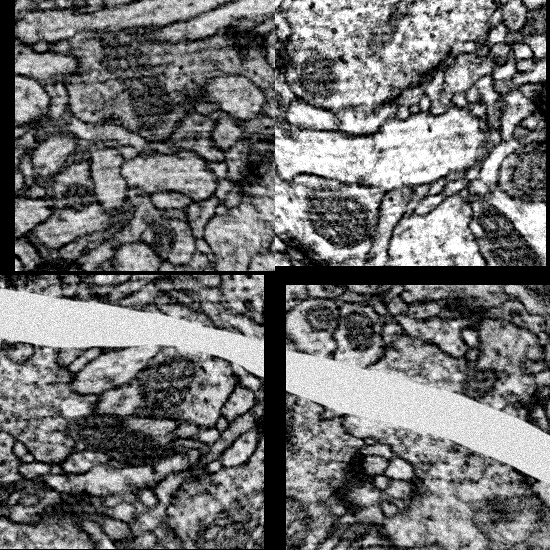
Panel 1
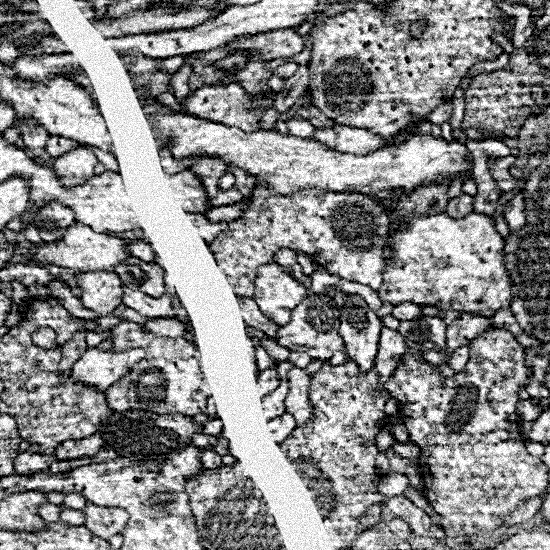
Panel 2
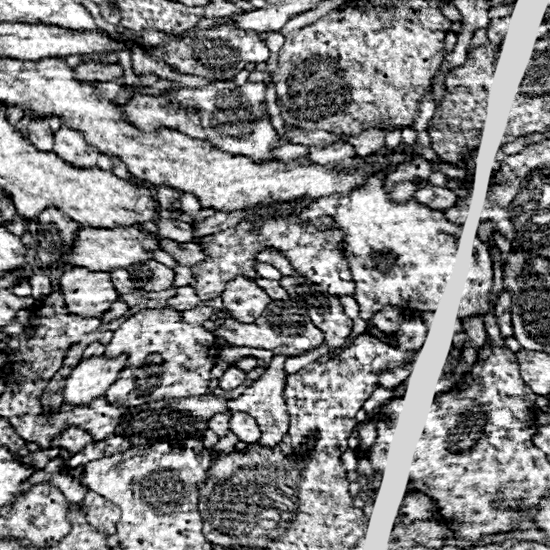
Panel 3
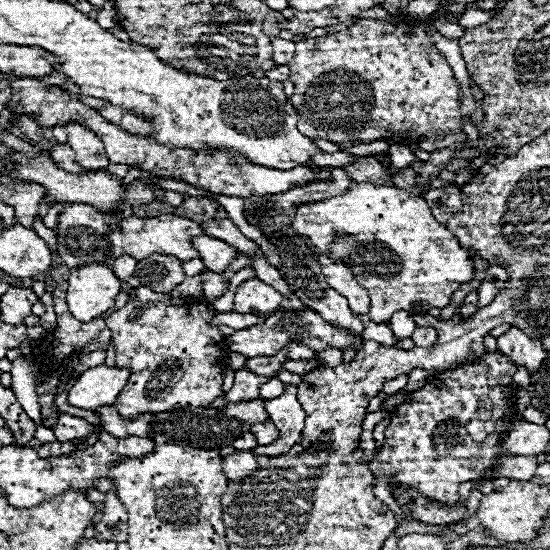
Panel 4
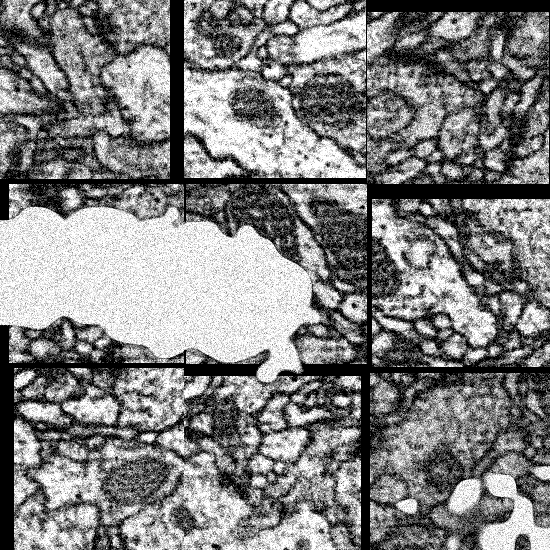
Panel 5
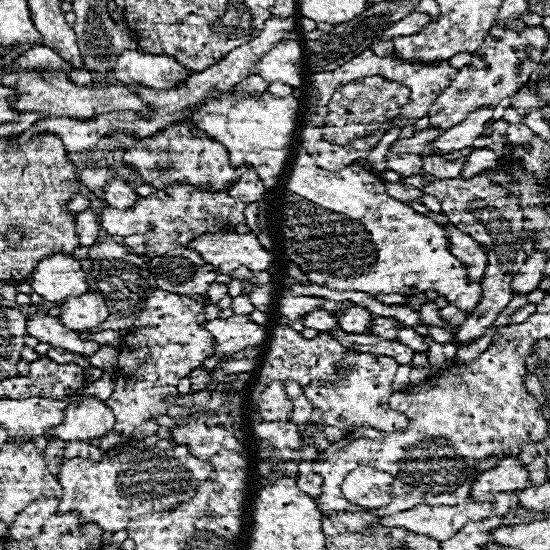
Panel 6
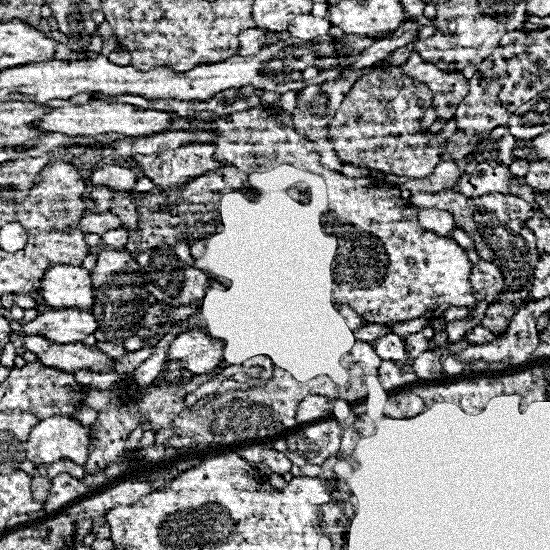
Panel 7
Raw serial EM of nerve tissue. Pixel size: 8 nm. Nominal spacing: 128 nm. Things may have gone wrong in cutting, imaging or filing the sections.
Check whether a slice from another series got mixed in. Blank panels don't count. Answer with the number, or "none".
none

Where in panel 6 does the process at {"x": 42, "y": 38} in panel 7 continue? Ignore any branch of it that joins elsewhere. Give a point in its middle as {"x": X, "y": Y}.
{"x": 8, "y": 21}

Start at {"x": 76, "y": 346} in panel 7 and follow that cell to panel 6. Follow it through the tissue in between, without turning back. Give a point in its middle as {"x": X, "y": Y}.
{"x": 48, "y": 329}

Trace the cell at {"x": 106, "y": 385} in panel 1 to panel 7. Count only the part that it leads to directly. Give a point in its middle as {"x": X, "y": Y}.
{"x": 59, "y": 437}

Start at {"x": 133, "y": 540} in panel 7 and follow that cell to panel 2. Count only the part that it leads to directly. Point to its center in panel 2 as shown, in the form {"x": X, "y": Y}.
{"x": 162, "y": 535}

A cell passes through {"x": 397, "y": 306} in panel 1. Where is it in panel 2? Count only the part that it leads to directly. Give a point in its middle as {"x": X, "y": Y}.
{"x": 404, "y": 312}

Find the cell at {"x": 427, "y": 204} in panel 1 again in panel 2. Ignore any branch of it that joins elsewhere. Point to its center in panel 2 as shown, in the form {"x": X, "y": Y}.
{"x": 460, "y": 206}

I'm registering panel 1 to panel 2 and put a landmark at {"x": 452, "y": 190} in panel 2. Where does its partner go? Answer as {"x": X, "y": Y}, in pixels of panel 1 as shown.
{"x": 425, "y": 178}

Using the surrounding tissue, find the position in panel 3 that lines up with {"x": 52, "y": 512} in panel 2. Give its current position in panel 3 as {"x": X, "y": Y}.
{"x": 60, "y": 507}

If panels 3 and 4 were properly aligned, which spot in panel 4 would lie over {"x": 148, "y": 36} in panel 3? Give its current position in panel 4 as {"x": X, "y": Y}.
{"x": 160, "y": 43}

